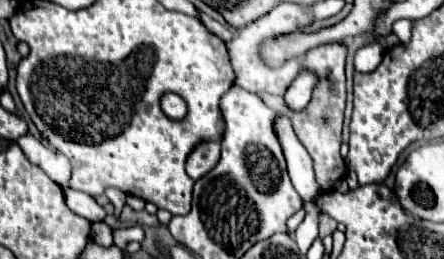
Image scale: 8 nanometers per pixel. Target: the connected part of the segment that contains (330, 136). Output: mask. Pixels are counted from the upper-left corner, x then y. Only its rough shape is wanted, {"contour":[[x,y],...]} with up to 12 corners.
{"contour":[[318,45],[304,71],[312,101],[290,113],[314,159],[316,183],[346,177],[340,155],[346,108],[346,45]]}

